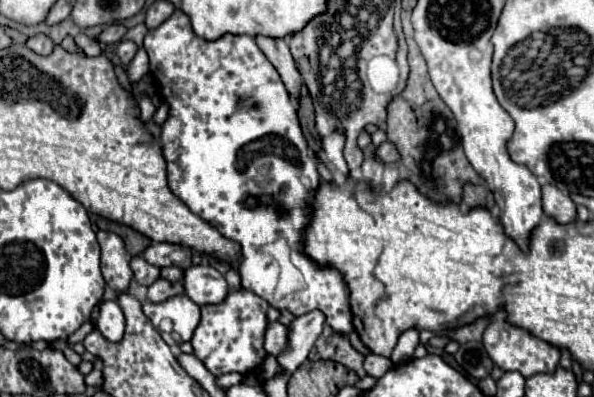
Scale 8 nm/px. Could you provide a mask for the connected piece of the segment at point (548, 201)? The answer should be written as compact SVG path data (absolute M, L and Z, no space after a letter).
M543 185L543 211L559 225L569 225L577 221L577 207L569 195L561 193L553 185Z

